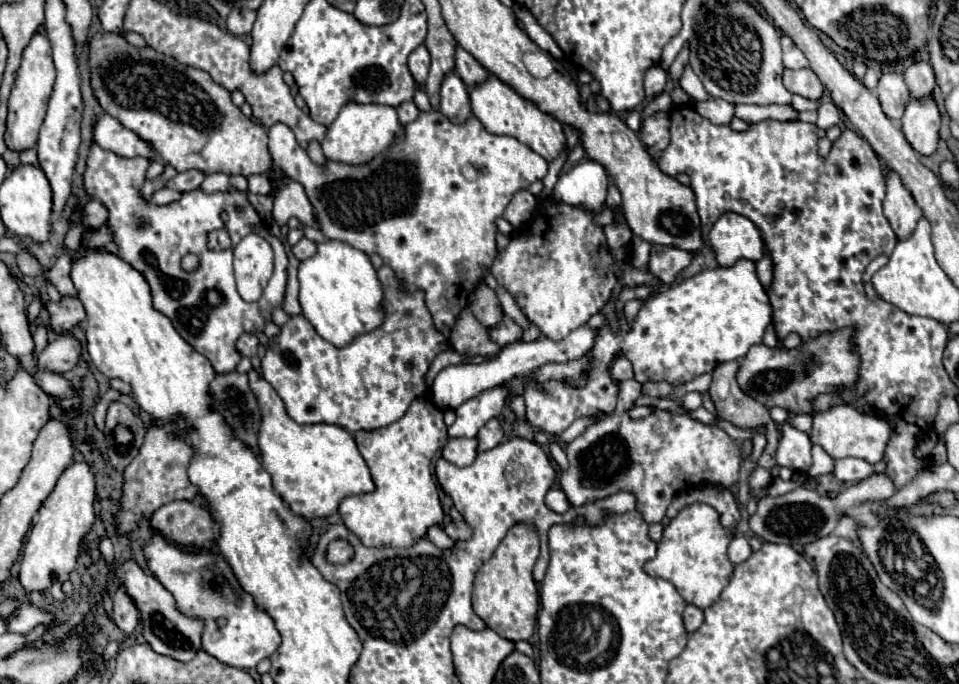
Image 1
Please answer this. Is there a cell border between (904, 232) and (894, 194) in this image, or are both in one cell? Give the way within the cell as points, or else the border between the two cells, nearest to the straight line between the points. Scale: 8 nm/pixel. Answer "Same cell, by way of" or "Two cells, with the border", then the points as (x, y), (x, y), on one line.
Same cell, by way of (905, 230)

